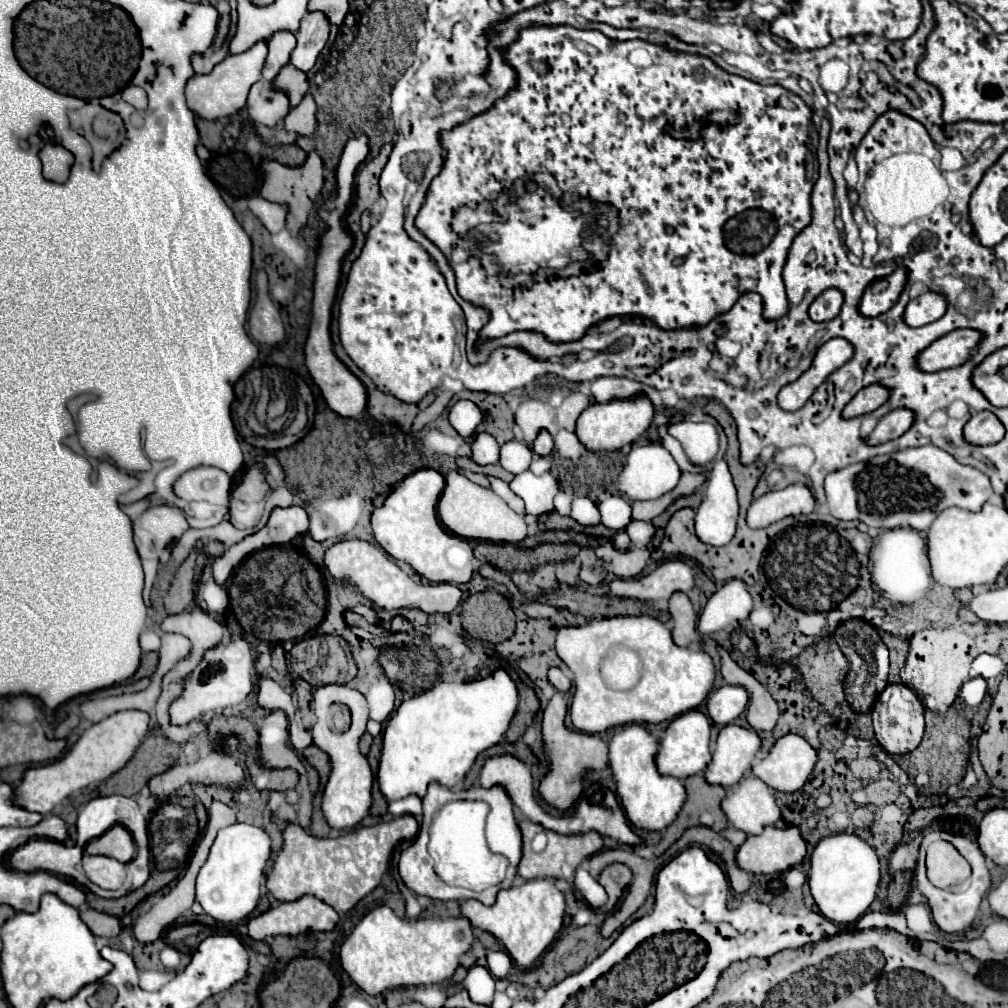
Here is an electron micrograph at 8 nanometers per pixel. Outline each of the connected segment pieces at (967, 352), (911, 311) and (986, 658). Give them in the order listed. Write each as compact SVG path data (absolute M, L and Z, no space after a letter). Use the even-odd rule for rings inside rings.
M953 330L949 336L943 336L925 348L917 358L917 364L925 372L957 368L969 360L981 338L983 334L979 330Z
M927 290L925 294L907 304L903 320L909 326L925 326L939 320L945 314L945 310L947 310L947 298L939 292Z
M987 653L980 654L971 664L970 676L982 677L988 680L992 677L1002 675L1006 670L1003 661L997 655Z

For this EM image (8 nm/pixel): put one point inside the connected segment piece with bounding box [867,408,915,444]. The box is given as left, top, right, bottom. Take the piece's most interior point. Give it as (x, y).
(897, 422)

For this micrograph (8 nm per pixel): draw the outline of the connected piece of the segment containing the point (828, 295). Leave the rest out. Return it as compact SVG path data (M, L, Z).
M829 288L829 290L825 290L823 294L819 294L819 296L813 300L813 304L809 306L809 316L811 316L815 322L833 320L833 318L839 314L841 304L843 304L843 294L841 294L841 290Z

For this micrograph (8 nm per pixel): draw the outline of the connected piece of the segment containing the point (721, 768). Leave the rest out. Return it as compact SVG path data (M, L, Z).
M725 726L717 736L713 760L705 770L709 784L733 786L739 782L743 772L751 768L755 754L761 748L761 738L753 728Z

